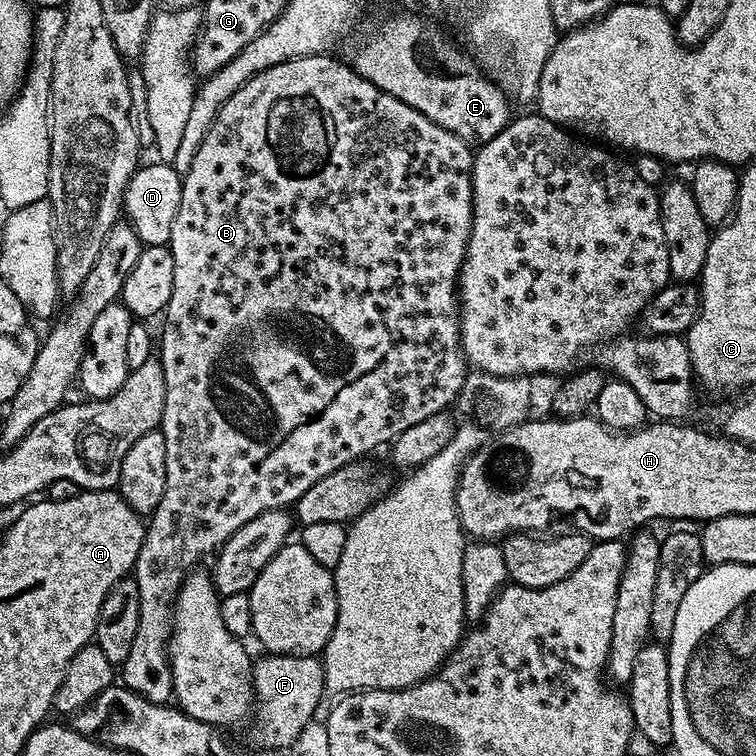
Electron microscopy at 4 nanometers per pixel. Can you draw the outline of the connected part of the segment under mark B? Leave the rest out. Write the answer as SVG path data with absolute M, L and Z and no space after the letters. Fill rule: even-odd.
M321 54L319 56L300 56L297 60L287 60L265 72L257 72L255 78L247 80L244 85L231 96L224 104L219 105L216 117L208 128L208 133L200 140L192 161L188 164L188 173L183 173L182 202L178 206L178 218L174 218L174 230L170 230L167 247L172 249L174 258L174 294L170 294L170 302L162 313L164 329L158 332L158 359L164 377L166 378L166 406L160 419L159 431L166 438L166 490L162 490L162 502L153 510L146 524L142 550L138 550L134 579L138 582L138 634L134 634L134 642L130 645L130 655L122 666L124 672L123 687L136 692L155 704L168 704L173 699L172 694L172 667L168 661L168 640L172 637L172 609L184 579L197 567L196 564L203 556L211 557L213 553L224 545L232 535L252 519L257 518L264 511L287 509L295 505L296 501L322 478L329 476L334 470L364 458L367 452L372 452L380 443L391 442L402 430L410 430L418 422L426 422L434 414L445 411L447 404L456 404L466 375L466 361L460 350L460 301L458 299L458 285L460 282L460 267L464 265L464 256L468 252L468 239L472 230L472 161L473 149L450 130L442 130L426 114L418 114L414 106L406 106L406 102L398 102L390 94L378 90L374 82L362 78L352 69L351 63L335 60L335 55Z

